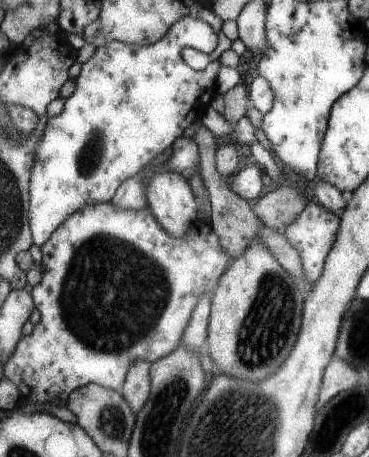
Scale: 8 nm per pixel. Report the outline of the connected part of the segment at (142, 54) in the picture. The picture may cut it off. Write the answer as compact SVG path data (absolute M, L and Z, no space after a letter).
M187 16L175 22L169 28L169 32L161 38L158 42L148 46L136 46L133 44L123 43L120 41L111 42L109 45L101 46L96 50L96 53L82 64L82 71L80 75L74 80L76 83L76 90L68 97L64 103L64 109L57 117L48 119L45 124L45 129L33 150L33 169L32 178L29 182L29 225L33 229L34 244L42 246L49 242L49 238L54 234L59 226L74 211L77 211L83 204L87 202L108 202L114 198L117 191L121 188L122 183L131 176L138 174L145 166L149 165L158 155L161 155L165 150L172 147L179 138L182 138L186 129L191 130L192 126L202 118L207 108L210 106L212 96L217 94L216 77L219 69L222 67L219 62L213 62L205 69L197 71L191 69L182 59L182 51L186 48L194 48L199 52L210 54L217 50L220 42L220 34L211 27L210 24L205 23L204 20Z

